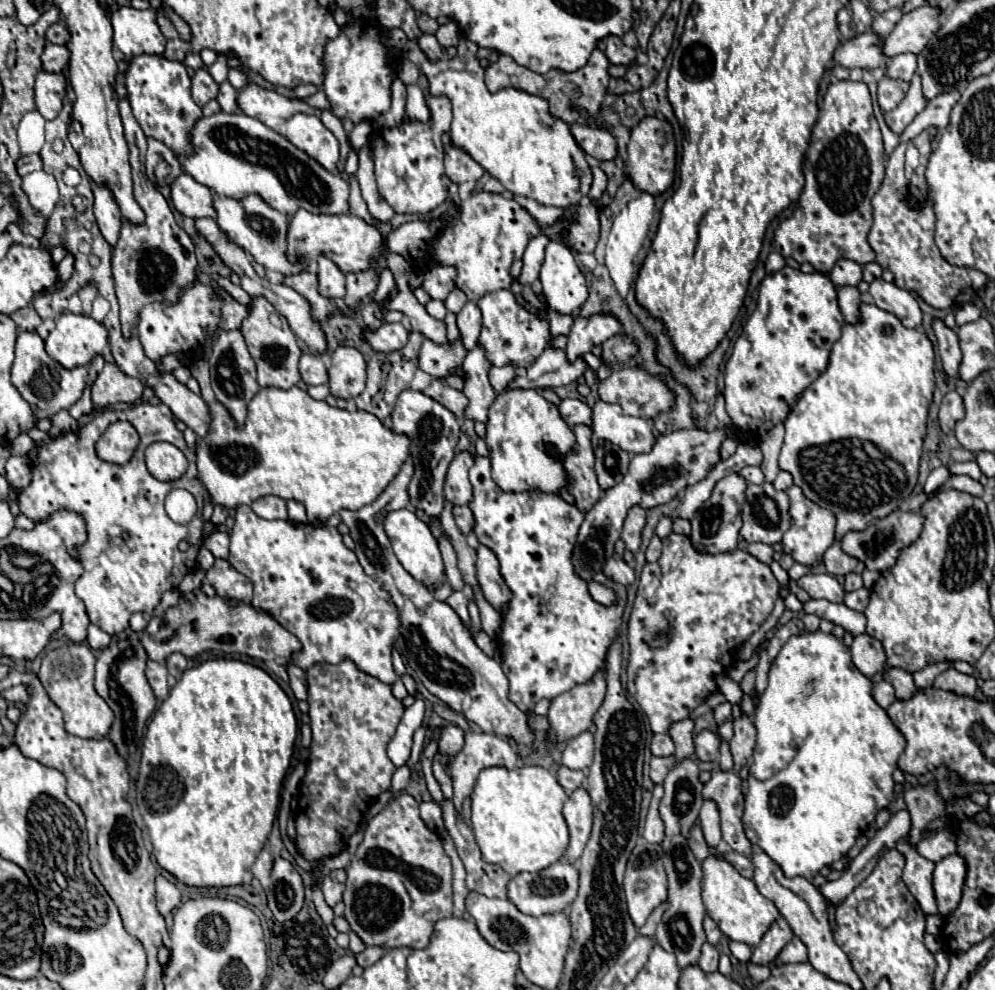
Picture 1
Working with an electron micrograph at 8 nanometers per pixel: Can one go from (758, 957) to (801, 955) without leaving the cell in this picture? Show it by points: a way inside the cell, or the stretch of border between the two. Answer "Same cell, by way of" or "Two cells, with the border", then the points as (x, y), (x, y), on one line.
Two cells, with the border (773, 965), (774, 962), (778, 960), (778, 956), (782, 953), (782, 950), (793, 940), (794, 936)

